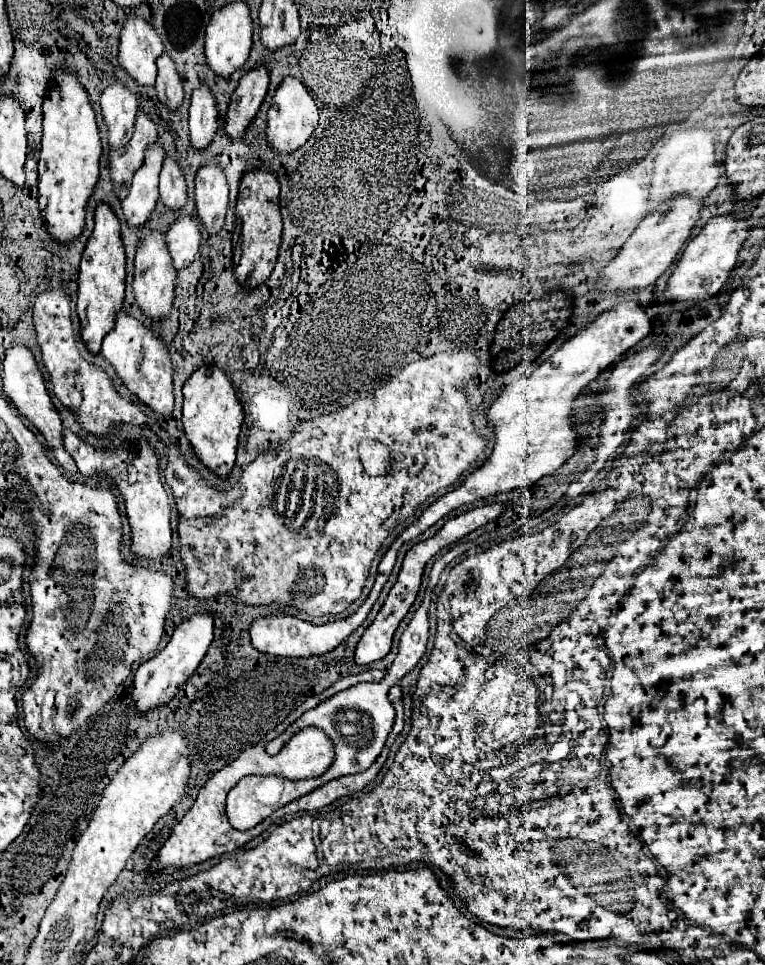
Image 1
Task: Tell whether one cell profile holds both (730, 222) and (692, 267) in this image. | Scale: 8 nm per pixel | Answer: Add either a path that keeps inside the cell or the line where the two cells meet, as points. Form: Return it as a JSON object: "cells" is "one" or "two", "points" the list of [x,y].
{"cells":"one","points":[[697,266]]}

